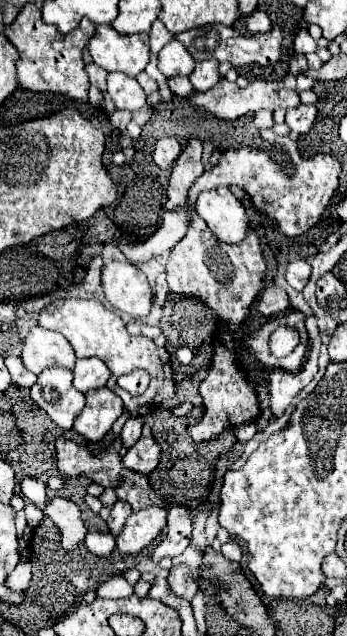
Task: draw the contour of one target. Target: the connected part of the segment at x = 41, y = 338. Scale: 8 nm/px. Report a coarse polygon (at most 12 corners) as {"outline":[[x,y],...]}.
{"outline":[[34,327],[22,361],[40,375],[50,365],[72,371],[76,355],[62,333]]}

